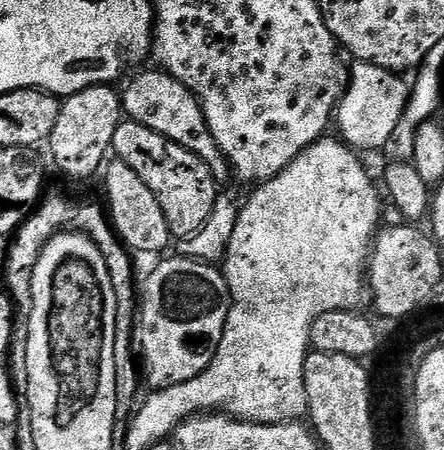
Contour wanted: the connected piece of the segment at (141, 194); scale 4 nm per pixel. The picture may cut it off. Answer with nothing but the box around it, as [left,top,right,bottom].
[104,159,172,254]

